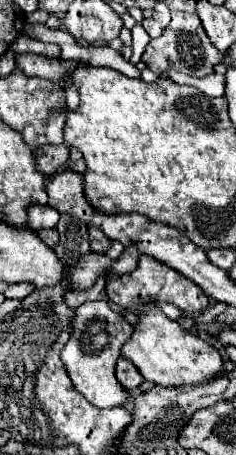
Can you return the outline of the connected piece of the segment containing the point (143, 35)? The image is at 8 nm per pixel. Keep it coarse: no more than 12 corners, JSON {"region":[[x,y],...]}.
{"region":[[141,17],[131,30],[132,56],[130,62],[141,61],[146,45],[151,40],[141,25]]}

